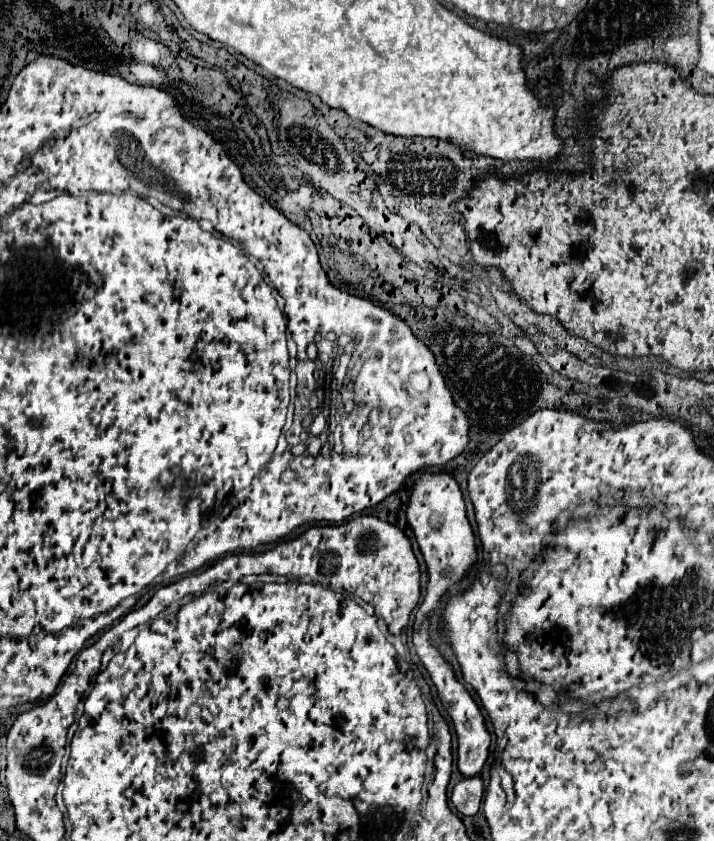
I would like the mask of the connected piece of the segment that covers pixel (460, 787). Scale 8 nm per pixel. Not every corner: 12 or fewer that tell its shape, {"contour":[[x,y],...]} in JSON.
{"contour":[[464,778],[450,802],[462,816],[474,816],[482,800],[482,780]]}

